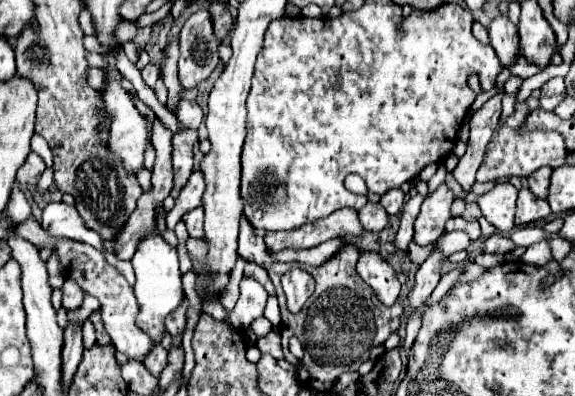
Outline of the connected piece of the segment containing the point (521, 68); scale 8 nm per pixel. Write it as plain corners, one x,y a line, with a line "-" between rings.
520,57
518,63
510,69
510,73
512,73
512,75
518,75
518,77
522,77
522,79
526,79
526,77
536,75
536,73
538,73
538,67
532,65
532,63
528,63
528,61
524,61
524,57

